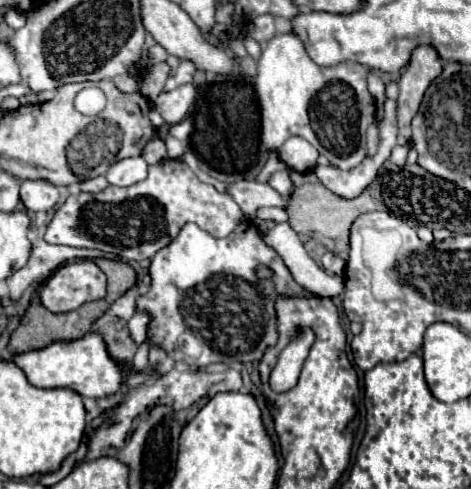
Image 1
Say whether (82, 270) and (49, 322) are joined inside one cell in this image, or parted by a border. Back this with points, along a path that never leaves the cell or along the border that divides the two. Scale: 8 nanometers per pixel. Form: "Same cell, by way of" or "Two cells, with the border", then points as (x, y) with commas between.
Two cells, with the border (37, 296), (51, 313), (68, 313), (91, 301), (105, 298)

